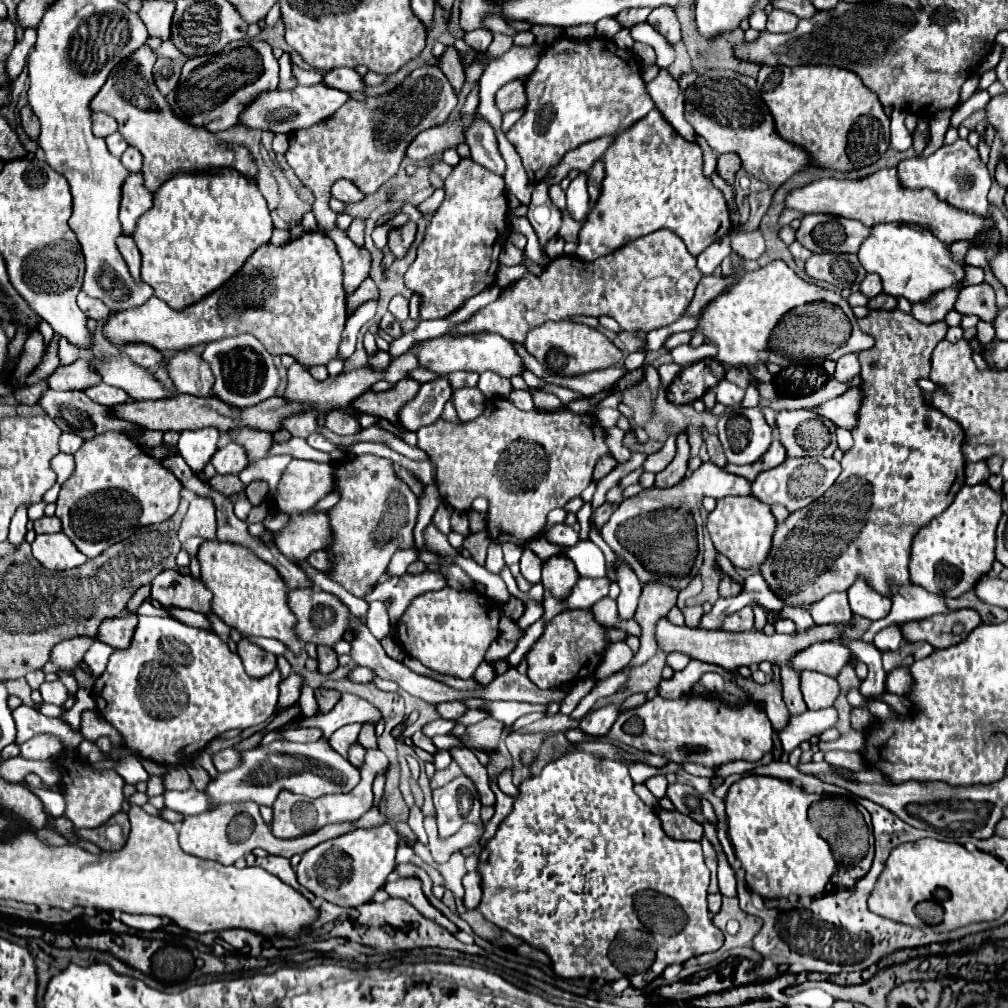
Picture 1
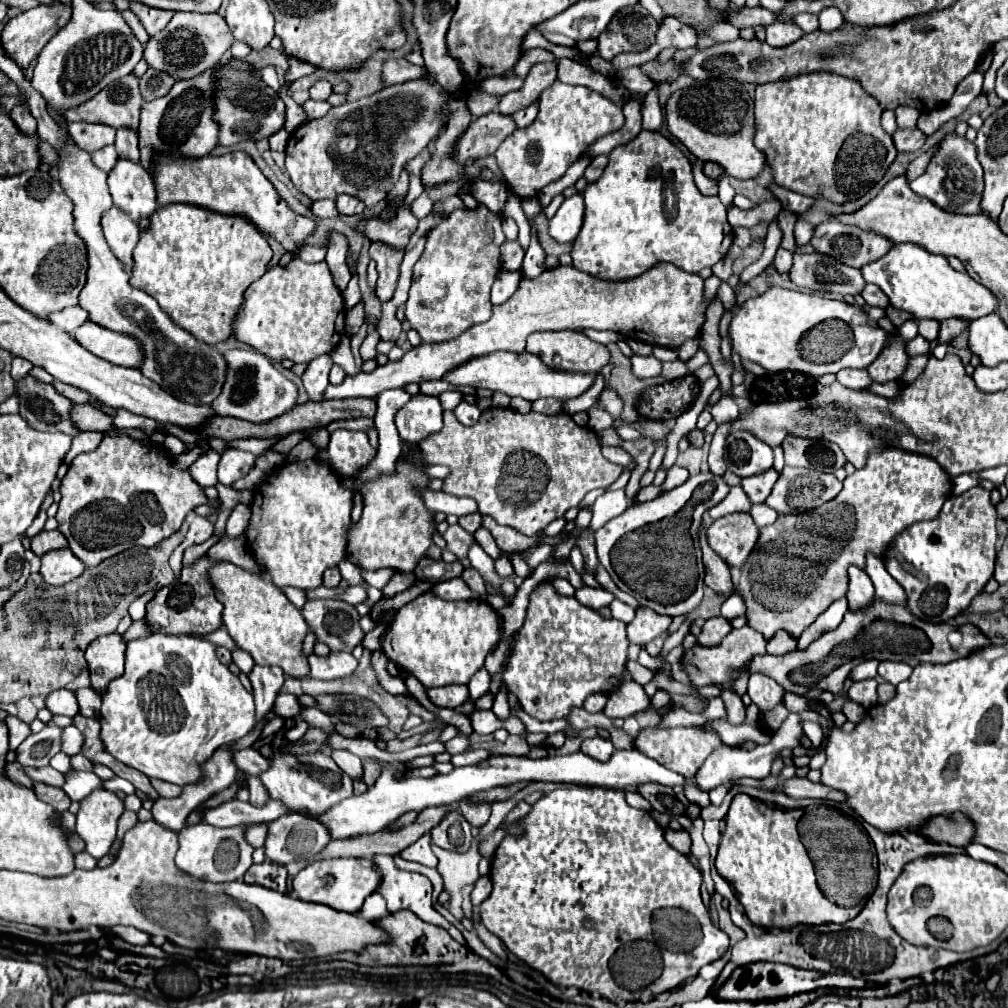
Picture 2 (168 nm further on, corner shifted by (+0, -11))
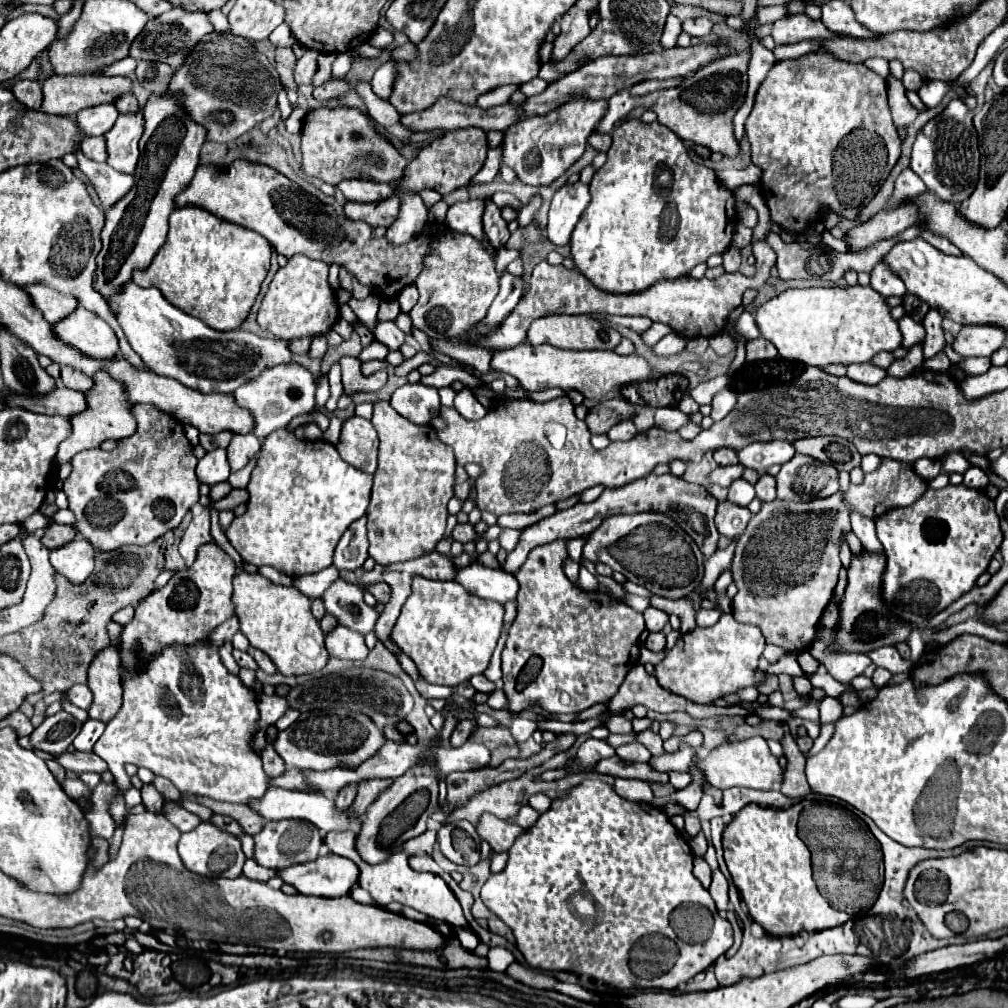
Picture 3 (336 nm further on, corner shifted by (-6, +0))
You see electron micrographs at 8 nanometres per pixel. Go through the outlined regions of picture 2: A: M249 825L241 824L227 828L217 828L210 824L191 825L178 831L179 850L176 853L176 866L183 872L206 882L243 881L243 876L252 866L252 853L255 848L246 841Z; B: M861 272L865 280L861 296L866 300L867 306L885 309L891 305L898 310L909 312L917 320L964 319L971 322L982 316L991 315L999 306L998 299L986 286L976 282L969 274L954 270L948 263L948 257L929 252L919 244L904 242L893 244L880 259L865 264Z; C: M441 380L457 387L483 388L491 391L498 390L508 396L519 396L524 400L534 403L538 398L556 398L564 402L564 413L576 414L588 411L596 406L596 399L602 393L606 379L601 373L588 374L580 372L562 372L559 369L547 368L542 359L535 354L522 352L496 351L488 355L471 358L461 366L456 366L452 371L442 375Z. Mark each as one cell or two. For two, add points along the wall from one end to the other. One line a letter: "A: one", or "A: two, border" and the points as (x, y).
A: one
B: two, border (865, 283), (868, 282), (876, 285), (887, 297), (890, 304)
C: two, border (595, 375), (591, 384), (584, 391), (564, 402)

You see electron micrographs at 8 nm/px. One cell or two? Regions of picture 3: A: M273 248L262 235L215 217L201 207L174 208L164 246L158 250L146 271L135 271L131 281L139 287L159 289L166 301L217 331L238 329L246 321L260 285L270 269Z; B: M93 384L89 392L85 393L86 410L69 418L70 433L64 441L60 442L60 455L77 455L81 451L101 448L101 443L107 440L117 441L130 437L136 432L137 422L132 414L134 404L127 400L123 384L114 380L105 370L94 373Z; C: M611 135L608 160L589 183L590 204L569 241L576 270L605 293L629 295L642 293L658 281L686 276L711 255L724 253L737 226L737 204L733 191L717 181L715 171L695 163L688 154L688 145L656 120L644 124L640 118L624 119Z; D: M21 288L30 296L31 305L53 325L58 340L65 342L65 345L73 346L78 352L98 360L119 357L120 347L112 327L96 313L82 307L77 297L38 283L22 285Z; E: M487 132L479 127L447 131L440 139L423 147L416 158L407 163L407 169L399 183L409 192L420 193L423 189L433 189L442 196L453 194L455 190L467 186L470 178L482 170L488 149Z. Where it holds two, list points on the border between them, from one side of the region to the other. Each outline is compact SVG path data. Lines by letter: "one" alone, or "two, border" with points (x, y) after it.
A: one
B: one
C: one
D: two, border (79, 304), (68, 315), (51, 323)
E: one

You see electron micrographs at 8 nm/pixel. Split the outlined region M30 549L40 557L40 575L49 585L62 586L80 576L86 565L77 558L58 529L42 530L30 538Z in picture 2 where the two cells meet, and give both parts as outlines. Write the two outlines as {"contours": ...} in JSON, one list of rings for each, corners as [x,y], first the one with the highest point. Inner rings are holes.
{"contours":[[[[58,529],[49,532],[42,530],[30,538],[30,549],[38,557],[66,547],[68,547],[68,541]]],[[[70,547],[50,551],[40,557],[40,575],[49,585],[62,586],[80,576],[86,565],[77,558]]]]}

